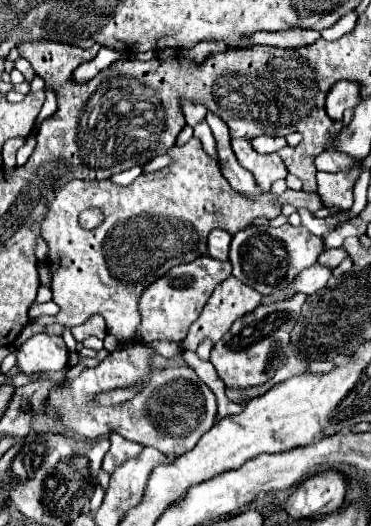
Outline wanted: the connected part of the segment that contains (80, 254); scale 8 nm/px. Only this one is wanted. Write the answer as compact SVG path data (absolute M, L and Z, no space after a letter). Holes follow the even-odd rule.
M192 137L186 145L170 147L168 155L172 157L172 165L140 175L128 187L114 185L112 181L70 181L66 183L50 203L50 211L42 223L42 237L48 243L48 265L52 269L52 301L60 305L60 313L56 317L40 317L24 327L20 341L26 341L34 333L42 333L44 325L60 323L66 327L76 327L86 323L92 315L102 315L108 333L114 335L120 343L126 343L134 337L134 331L140 321L138 299L142 291L170 271L174 265L194 261L204 255L206 237L212 229L220 227L228 233L238 233L254 223L258 217L274 219L280 215L280 207L270 201L268 195L258 199L248 199L234 191L228 179L222 175L218 163L206 155L200 139ZM88 207L100 207L104 211L104 223L92 231L84 231L79 224L80 212Z

